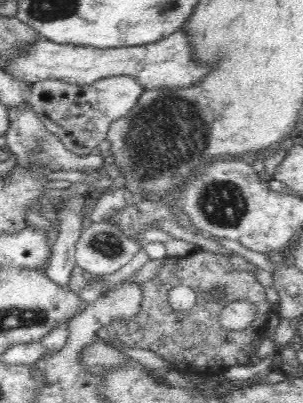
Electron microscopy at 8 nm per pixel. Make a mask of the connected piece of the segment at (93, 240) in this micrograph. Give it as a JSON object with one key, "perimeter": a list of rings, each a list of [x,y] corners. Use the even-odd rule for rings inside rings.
{"perimeter":[[[89,222],[75,244],[76,265],[91,273],[93,277],[111,275],[123,265],[127,265],[140,250],[143,250],[143,246],[141,242],[127,237],[116,224]]]}

